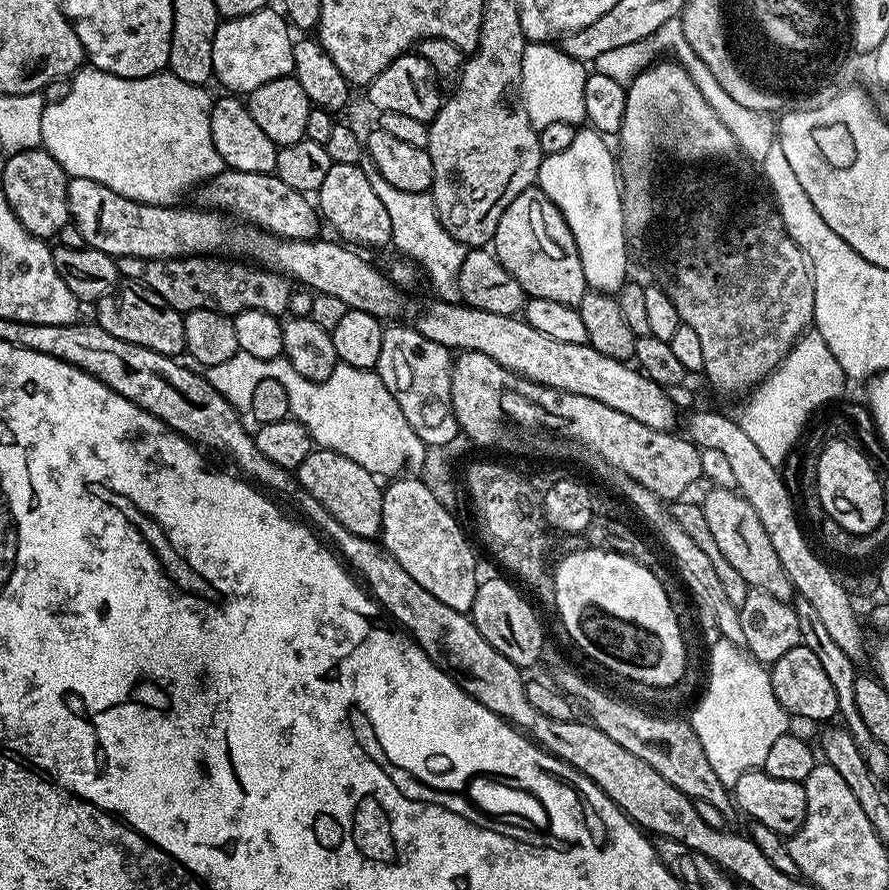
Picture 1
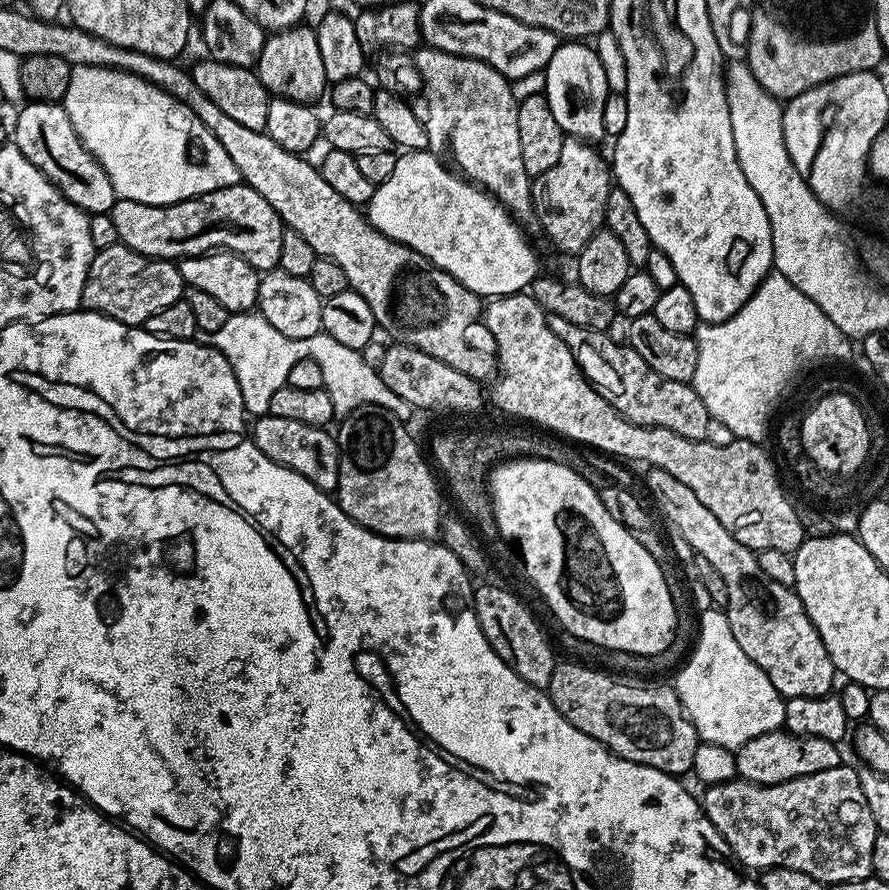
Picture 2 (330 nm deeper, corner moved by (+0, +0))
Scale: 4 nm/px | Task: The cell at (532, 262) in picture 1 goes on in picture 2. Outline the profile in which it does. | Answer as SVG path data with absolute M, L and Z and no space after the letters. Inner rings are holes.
M565 138L562 155L558 163L550 166L546 174L538 174L532 181L532 207L535 219L540 220L546 235L556 248L564 252L579 254L594 238L596 232L604 228L606 198L614 186L614 176L607 159L600 157L599 147L587 140Z

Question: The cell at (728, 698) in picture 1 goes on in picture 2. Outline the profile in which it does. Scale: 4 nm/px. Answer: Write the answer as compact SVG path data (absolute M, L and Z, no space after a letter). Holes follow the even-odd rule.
M723 611L699 613L698 635L694 640L694 647L683 661L682 667L675 673L674 687L684 707L684 713L690 718L703 743L735 750L750 742L750 738L758 738L758 734L770 734L784 728L785 697L780 696L778 690L774 690L774 682L770 682L764 671L750 658L746 658L742 646L734 642L730 622Z

